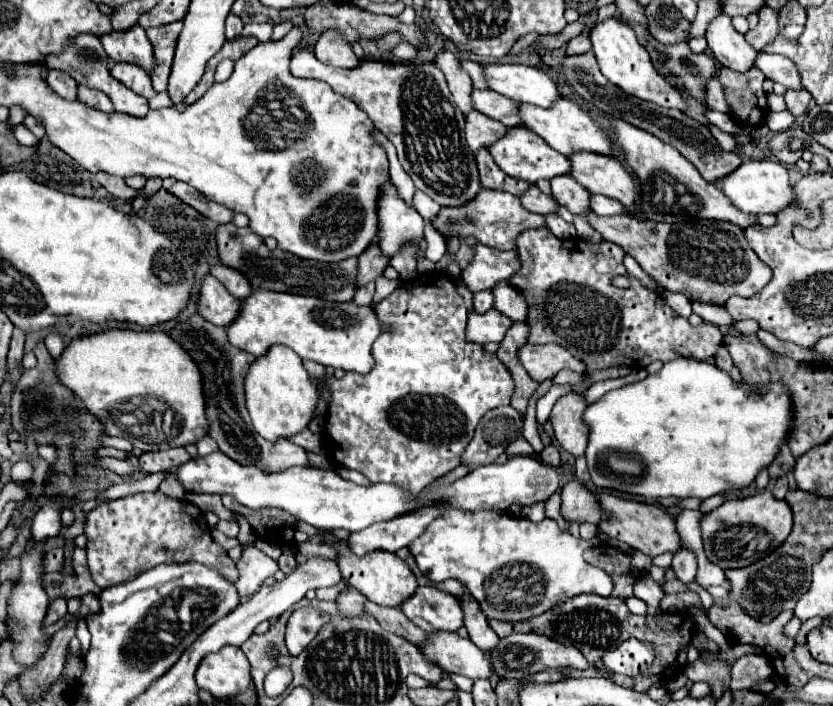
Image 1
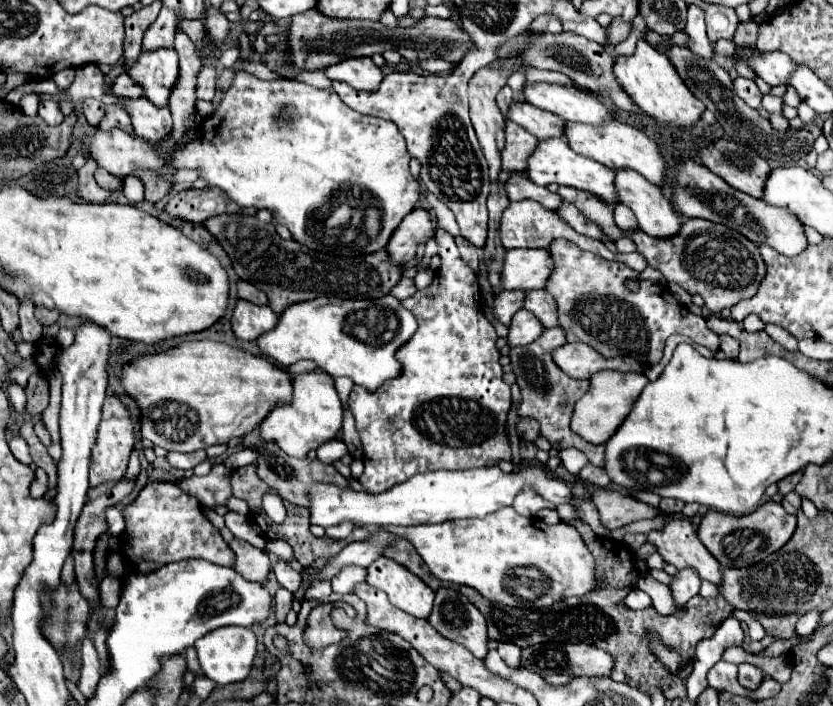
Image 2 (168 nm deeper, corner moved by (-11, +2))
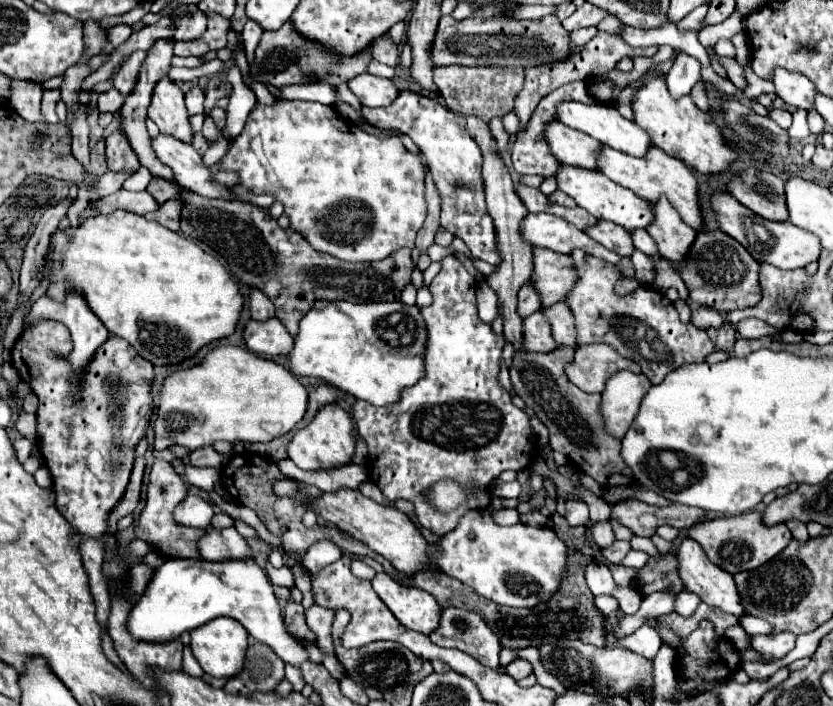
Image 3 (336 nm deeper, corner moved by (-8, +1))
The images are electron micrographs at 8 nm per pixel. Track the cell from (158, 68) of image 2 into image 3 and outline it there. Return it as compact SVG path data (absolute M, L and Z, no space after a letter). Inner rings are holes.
M168 76L154 86L152 102L148 106L148 118L156 122L160 132L172 134L182 142L192 140L188 112L184 106L184 92Z

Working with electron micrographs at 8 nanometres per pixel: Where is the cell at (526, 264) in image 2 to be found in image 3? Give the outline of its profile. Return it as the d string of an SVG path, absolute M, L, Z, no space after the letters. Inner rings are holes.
M534 248L532 250L532 274L528 284L532 284L540 298L542 306L550 306L556 302L562 302L566 294L574 286L576 270L574 262L568 254L558 254L554 250L544 250L544 248Z

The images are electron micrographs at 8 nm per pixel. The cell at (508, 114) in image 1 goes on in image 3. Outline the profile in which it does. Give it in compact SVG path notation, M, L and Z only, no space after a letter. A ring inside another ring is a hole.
M552 120L544 126L544 138L558 162L580 168L596 168L596 152L600 148L600 142L590 138L588 134Z

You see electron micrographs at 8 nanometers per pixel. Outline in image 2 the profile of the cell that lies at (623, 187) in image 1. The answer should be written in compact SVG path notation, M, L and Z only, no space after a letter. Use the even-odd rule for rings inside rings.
M615 171L617 193L637 217L641 229L651 237L675 237L681 231L681 217L659 187L633 171Z

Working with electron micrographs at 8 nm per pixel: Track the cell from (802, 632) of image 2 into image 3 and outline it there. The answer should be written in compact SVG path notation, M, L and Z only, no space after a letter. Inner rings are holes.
M780 632L776 636L756 634L752 638L752 648L758 650L766 660L782 658L794 648L794 644L796 644L796 634L790 634L790 632Z

